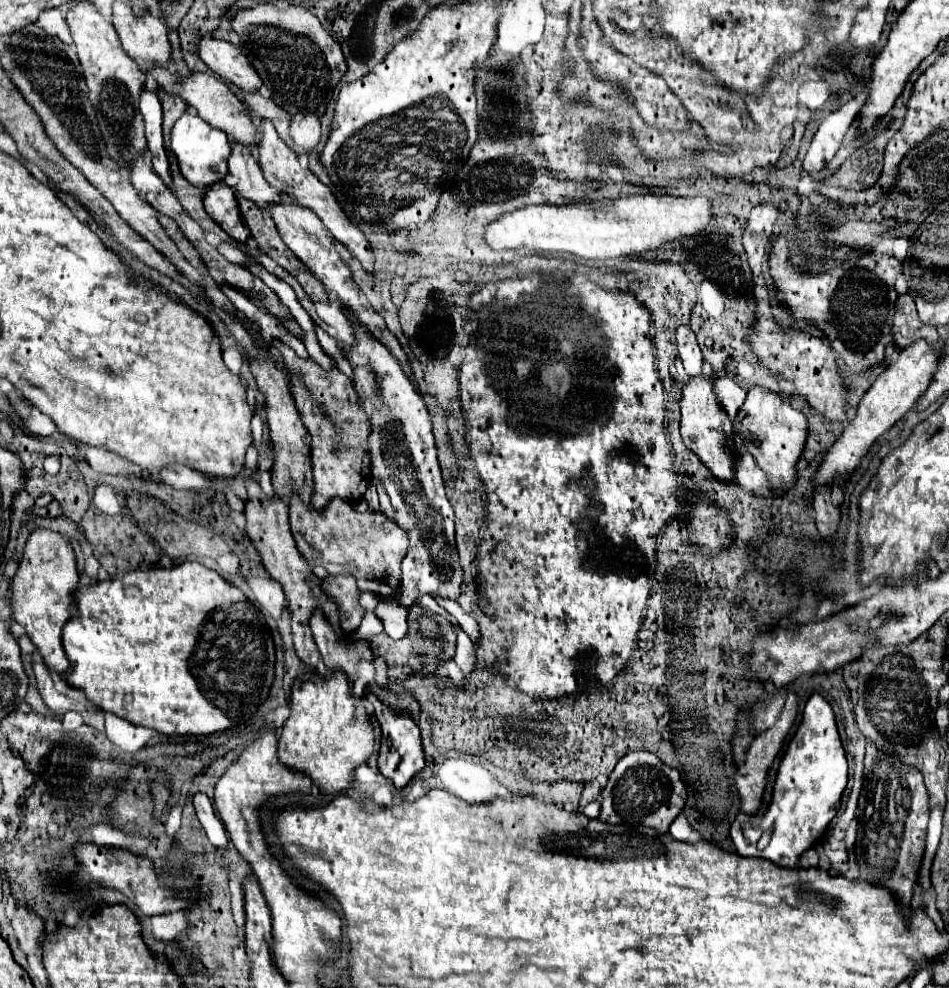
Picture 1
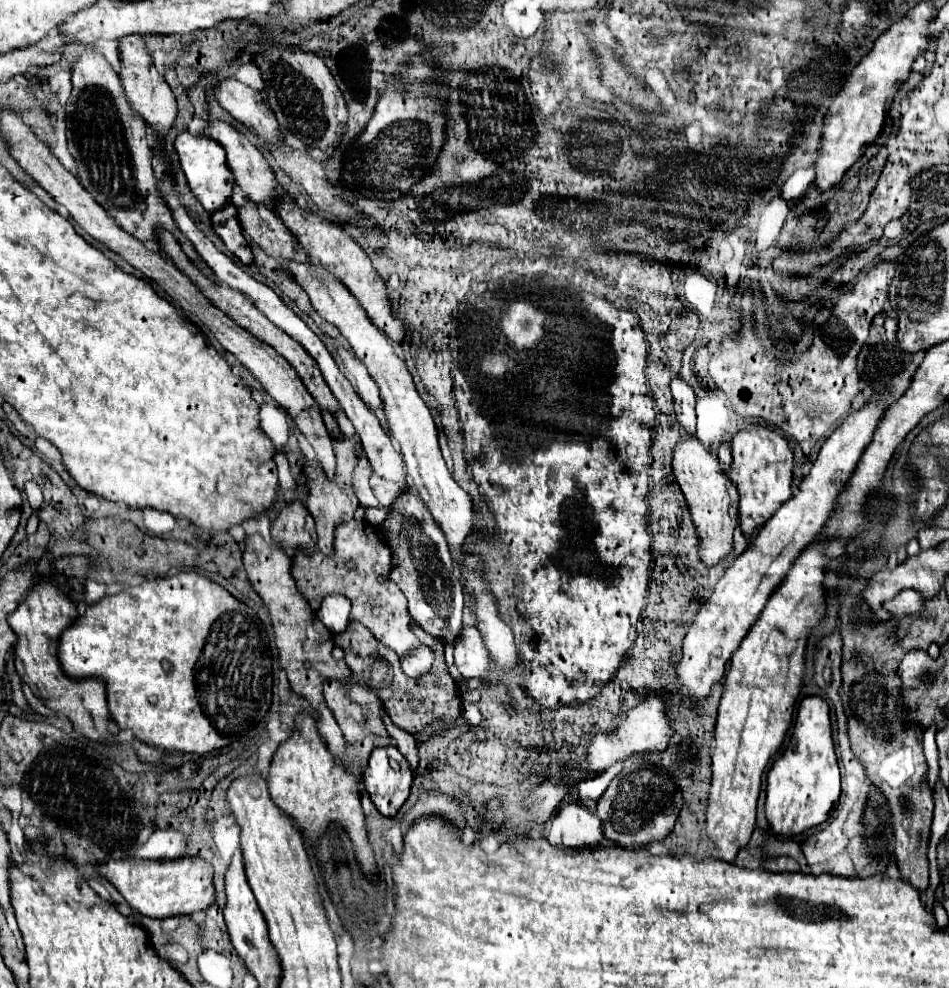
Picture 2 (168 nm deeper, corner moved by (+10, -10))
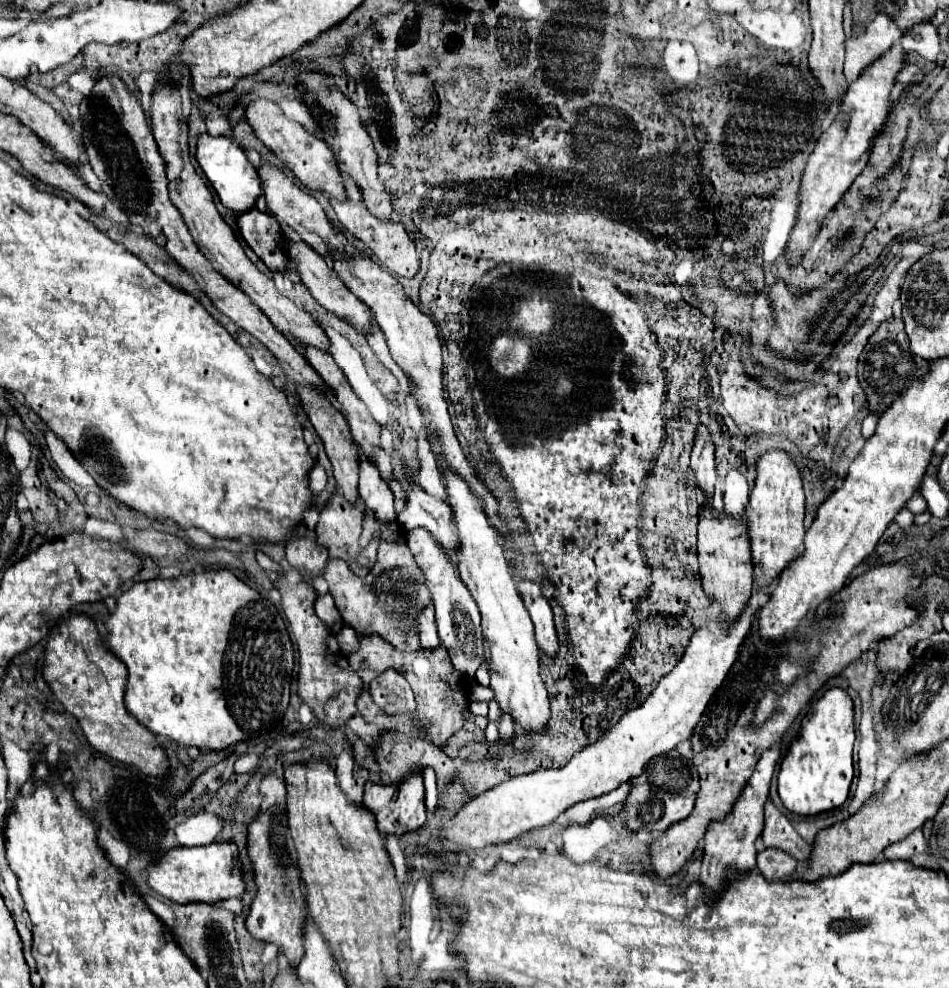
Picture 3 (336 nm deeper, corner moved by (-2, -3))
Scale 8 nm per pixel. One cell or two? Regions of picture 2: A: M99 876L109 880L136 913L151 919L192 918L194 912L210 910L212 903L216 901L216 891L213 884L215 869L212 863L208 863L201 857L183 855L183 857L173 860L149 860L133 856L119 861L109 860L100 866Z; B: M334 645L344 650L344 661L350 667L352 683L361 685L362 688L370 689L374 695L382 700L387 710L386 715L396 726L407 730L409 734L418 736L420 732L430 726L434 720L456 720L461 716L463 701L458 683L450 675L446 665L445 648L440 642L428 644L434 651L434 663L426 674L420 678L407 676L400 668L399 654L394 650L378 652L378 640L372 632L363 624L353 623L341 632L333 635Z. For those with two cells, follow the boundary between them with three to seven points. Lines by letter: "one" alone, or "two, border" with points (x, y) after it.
A: one
B: one

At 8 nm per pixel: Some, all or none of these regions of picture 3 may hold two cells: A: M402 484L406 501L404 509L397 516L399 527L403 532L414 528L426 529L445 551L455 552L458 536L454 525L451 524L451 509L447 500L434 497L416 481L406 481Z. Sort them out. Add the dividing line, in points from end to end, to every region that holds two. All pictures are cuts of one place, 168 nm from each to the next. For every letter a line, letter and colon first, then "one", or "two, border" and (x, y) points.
A: one

